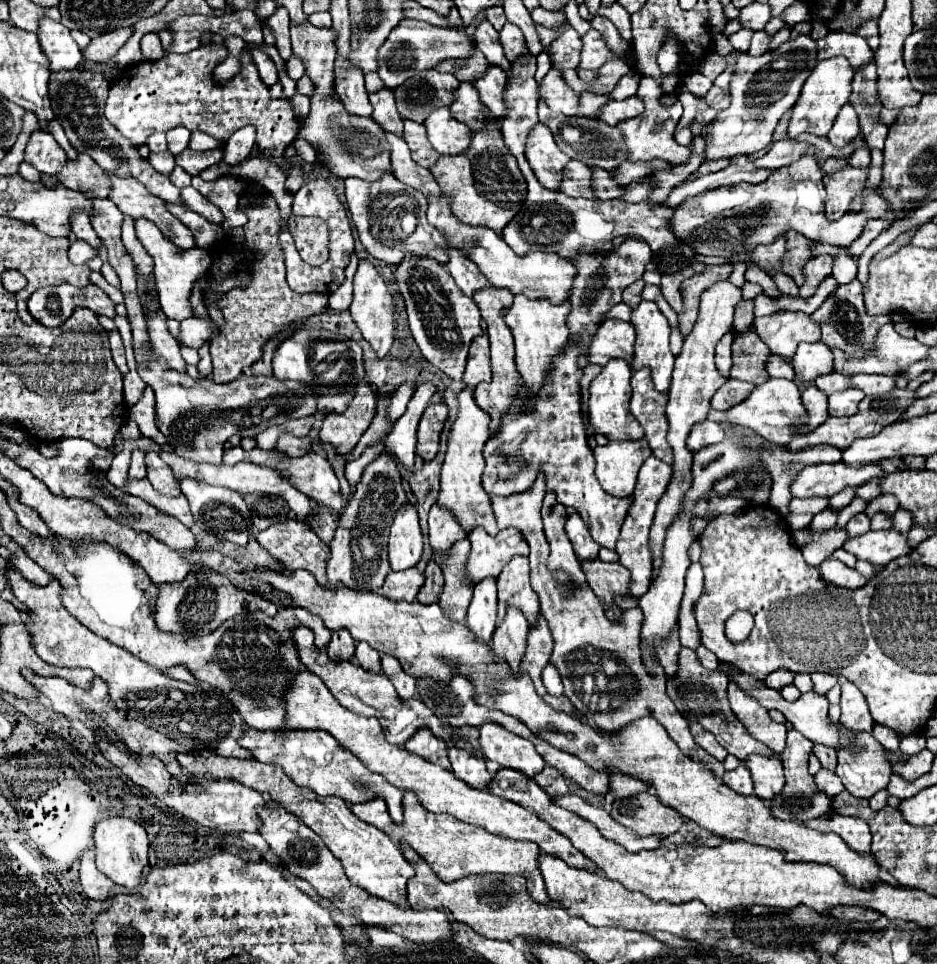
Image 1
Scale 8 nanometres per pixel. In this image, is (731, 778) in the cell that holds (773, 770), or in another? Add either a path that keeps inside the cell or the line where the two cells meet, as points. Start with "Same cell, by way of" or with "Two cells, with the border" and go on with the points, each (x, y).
Two cells, with the border (742, 762), (746, 764), (747, 769), (749, 769), (749, 771), (751, 772), (751, 779), (753, 780), (754, 785), (754, 795)

